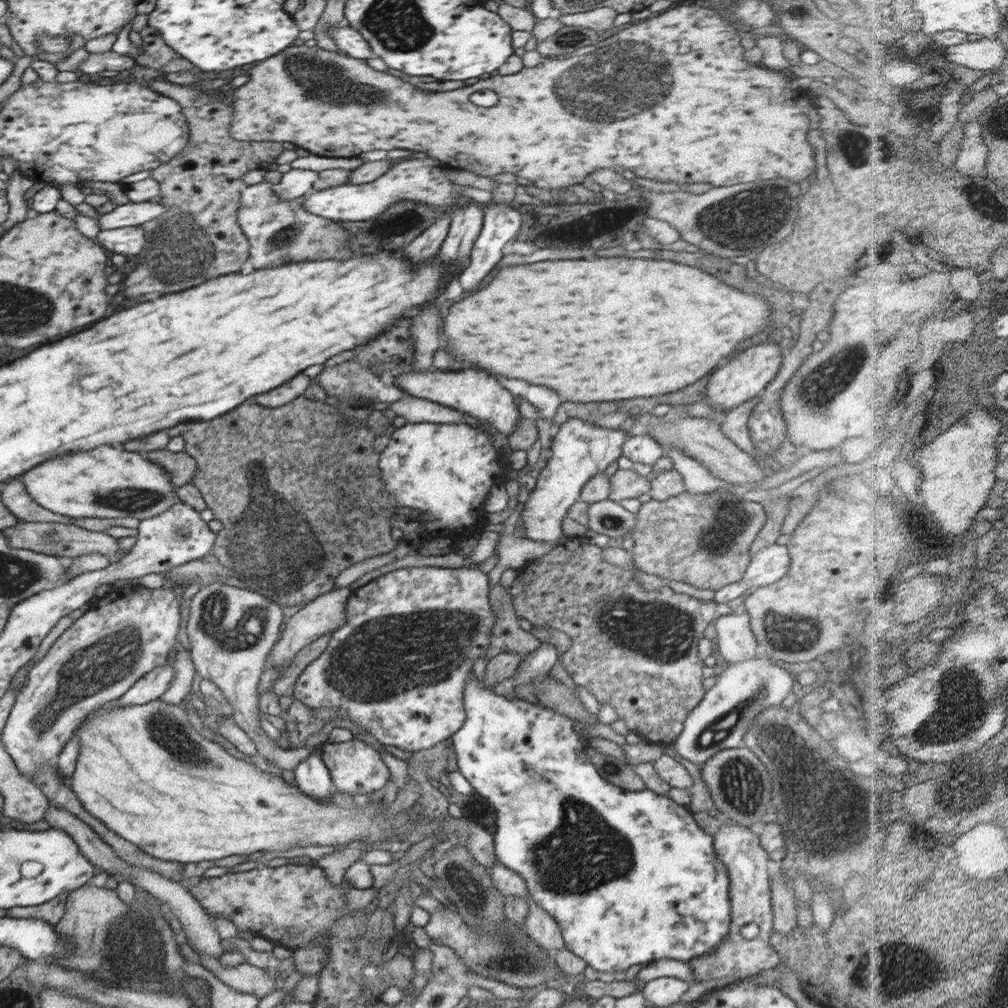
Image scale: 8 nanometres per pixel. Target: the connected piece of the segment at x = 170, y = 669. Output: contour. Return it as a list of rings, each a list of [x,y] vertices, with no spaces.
[[[173,662],[163,667],[155,668],[147,672],[143,678],[139,678],[132,688],[128,689],[122,696],[115,700],[115,705],[125,706],[140,705],[162,698],[168,690],[170,681],[175,677]]]

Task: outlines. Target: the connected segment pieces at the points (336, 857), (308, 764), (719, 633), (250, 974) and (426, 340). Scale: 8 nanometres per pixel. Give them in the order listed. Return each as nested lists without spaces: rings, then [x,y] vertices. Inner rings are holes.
[[[348,846],[332,854],[325,854],[313,861],[318,867],[323,868],[332,884],[340,885],[345,880],[345,872],[349,866],[358,861],[367,850],[361,846]]]
[[[320,755],[306,757],[293,771],[295,783],[308,796],[320,802],[336,795],[329,768],[321,760]]]
[[[749,614],[719,615],[716,624],[715,653],[722,655],[728,663],[755,658],[760,652],[756,637],[750,629]]]
[[[192,947],[194,953],[200,956],[200,962],[207,970],[214,973],[225,986],[228,986],[238,992],[250,993],[263,998],[275,990],[275,979],[270,976],[264,968],[242,963],[236,967],[224,967],[219,958],[208,958],[202,953],[198,953]]]
[[[426,304],[410,324],[410,334],[414,341],[413,368],[415,370],[433,370],[432,356],[438,350],[438,308]]]

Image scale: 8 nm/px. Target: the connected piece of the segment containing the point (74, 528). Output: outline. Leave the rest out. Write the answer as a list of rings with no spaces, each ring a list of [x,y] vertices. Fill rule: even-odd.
[[[27,522],[17,523],[16,526],[1,530],[9,540],[11,547],[32,549],[34,552],[44,553],[48,556],[57,556],[63,559],[79,558],[82,554],[99,552],[116,560],[116,554],[129,552],[130,549],[118,545],[118,539],[102,531],[90,531],[74,524],[55,522]]]

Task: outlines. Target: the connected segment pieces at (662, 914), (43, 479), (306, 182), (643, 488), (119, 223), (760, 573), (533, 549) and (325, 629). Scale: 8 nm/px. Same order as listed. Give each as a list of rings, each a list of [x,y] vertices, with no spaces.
[[[470,672],[463,692],[466,720],[460,730],[452,736],[459,771],[473,786],[475,792],[488,800],[497,812],[497,831],[493,837],[495,857],[506,868],[524,877],[529,896],[550,914],[560,928],[565,948],[583,959],[600,972],[625,972],[634,964],[651,963],[661,958],[689,963],[720,946],[728,938],[731,928],[731,900],[729,897],[729,876],[724,863],[716,857],[713,837],[707,834],[696,821],[688,807],[678,805],[667,795],[659,795],[649,789],[627,791],[604,780],[588,756],[588,749],[580,736],[574,732],[575,721],[556,710],[542,706],[541,700],[507,699],[496,696],[489,688],[481,686]]]
[[[100,446],[90,452],[76,452],[48,460],[22,476],[26,492],[49,512],[72,518],[145,518],[166,513],[176,502],[170,474],[152,464],[143,454],[120,452],[112,446]]]
[[[291,169],[282,175],[278,184],[272,184],[272,188],[281,199],[291,201],[311,192],[318,176],[319,172],[313,170]]]
[[[634,469],[618,470],[611,478],[611,494],[609,500],[616,503],[648,494],[651,487],[651,478],[640,476]]]
[[[150,201],[116,205],[108,214],[100,215],[98,226],[104,230],[139,226],[148,220],[158,219],[160,215],[168,214],[168,208],[163,204]]]
[[[775,543],[750,557],[743,581],[753,588],[779,581],[788,572],[788,568],[791,568],[791,555],[787,545]]]
[[[499,535],[498,542],[498,564],[488,574],[489,588],[496,586],[500,582],[502,573],[508,569],[523,569],[529,560],[537,560],[547,555],[556,546],[553,544],[520,539],[515,535]]]
[[[348,587],[334,589],[328,593],[320,595],[318,598],[310,601],[303,609],[294,614],[287,623],[287,629],[281,632],[281,637],[269,652],[265,670],[269,668],[287,667],[294,660],[294,656],[302,650],[302,647],[308,646],[318,637],[327,634],[331,630],[336,630],[343,626],[346,620],[347,604],[352,598],[352,591]]]

